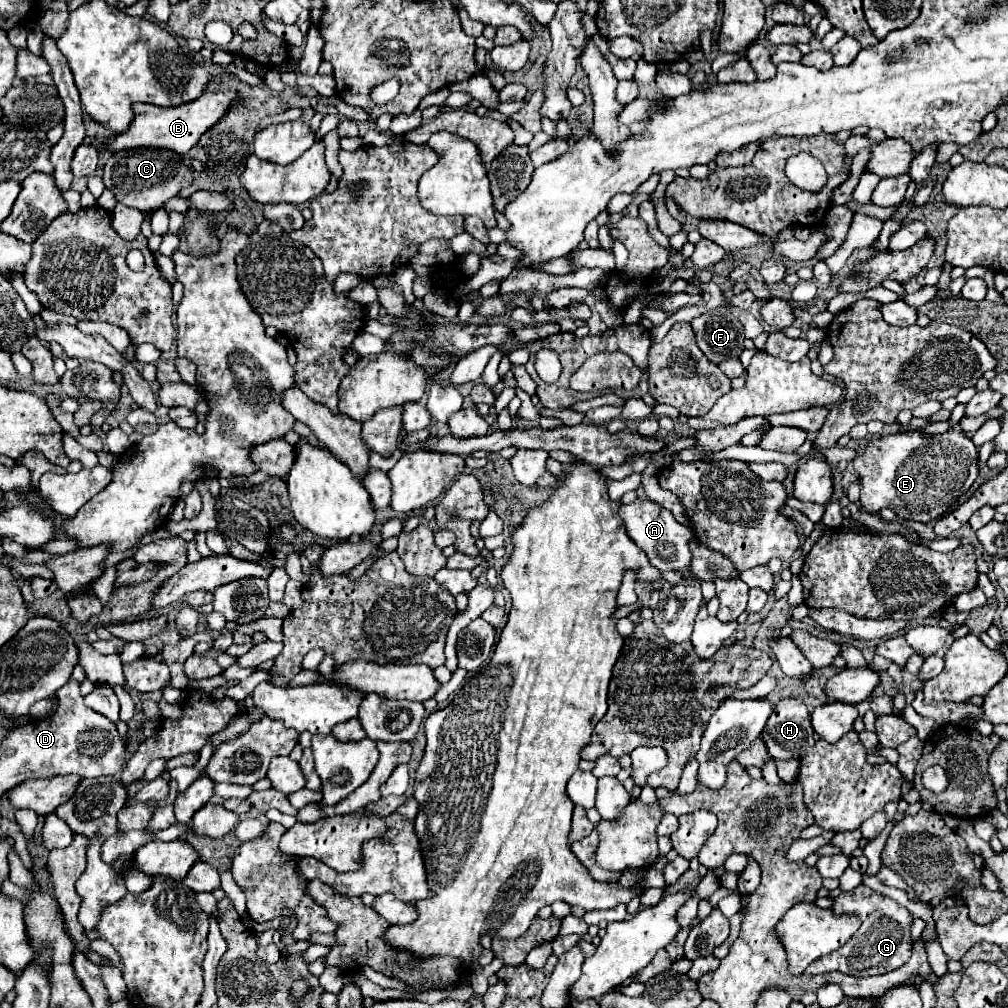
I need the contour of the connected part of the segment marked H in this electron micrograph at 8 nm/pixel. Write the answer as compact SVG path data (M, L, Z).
M782 699L770 715L762 737L774 759L802 759L814 745L810 713L800 699Z

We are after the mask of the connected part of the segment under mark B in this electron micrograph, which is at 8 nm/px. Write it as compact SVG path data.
M202 93L202 99L194 99L194 103L184 103L168 109L146 105L146 103L134 103L134 119L130 127L118 135L110 135L106 139L104 149L108 149L110 153L118 153L134 147L160 147L182 155L190 151L198 143L200 135L226 113L230 101L234 99L236 99L236 93Z

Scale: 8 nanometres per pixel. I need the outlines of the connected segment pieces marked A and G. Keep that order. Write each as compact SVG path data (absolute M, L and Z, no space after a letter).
M636 499L634 503L620 507L620 517L626 525L628 537L646 553L652 567L656 567L658 571L684 571L684 569L688 569L688 563L690 563L688 541L692 539L692 529L688 525L678 523L668 509L664 509L662 505L652 503L652 501Z
M858 885L852 891L842 891L834 899L830 909L834 911L834 915L858 915L862 925L844 947L810 963L810 967L806 967L806 971L804 971L804 975L840 971L840 973L854 975L854 977L870 977L870 975L882 975L882 973L894 971L910 959L912 915L900 903L888 899L882 893L876 893L874 889L870 889L866 885Z

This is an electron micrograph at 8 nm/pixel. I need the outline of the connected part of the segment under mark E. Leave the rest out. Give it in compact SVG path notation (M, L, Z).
M946 431L940 435L922 435L922 433L892 433L872 441L866 447L856 447L858 457L854 459L854 469L860 477L862 491L860 503L868 513L878 513L888 507L896 513L898 519L930 523L938 517L944 517L958 501L962 493L966 493L974 479L978 477L978 453L974 443L962 431Z

